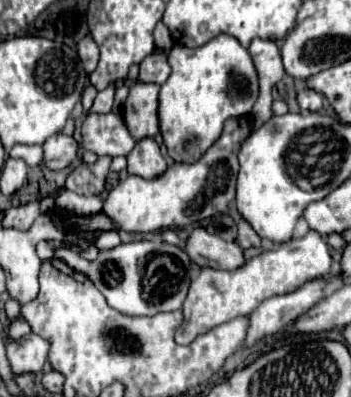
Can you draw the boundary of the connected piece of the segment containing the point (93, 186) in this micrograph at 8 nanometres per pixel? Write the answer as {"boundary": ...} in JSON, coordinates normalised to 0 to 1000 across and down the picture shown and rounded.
{"boundary":[[[282,395],[259,416],[219,416],[185,461],[185,476],[219,486],[219,491],[288,491],[299,476],[299,451],[311,436],[316,395]]]}

